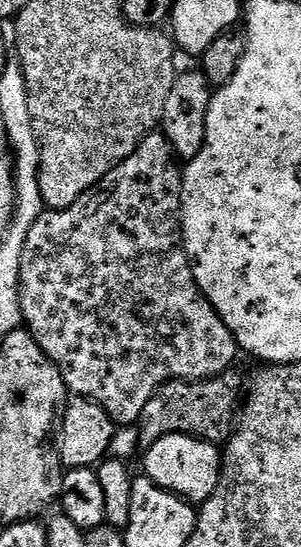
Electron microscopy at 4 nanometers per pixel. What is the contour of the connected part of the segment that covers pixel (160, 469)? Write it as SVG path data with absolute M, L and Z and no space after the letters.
M186 432L166 434L158 438L154 446L147 448L143 455L143 475L162 486L162 490L173 492L175 496L182 497L193 506L204 504L210 494L214 494L214 486L218 486L220 481L221 449L199 436L189 436Z

